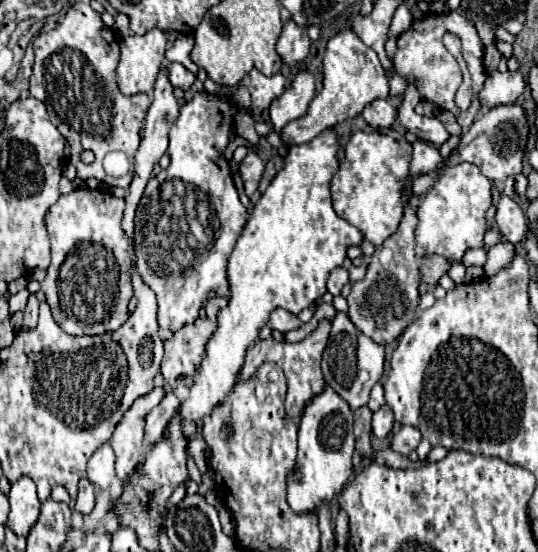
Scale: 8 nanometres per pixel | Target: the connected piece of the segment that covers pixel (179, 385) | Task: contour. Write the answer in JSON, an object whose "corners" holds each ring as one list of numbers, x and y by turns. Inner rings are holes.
{"corners":[[197,318,191,324,185,324,165,344,165,356,161,362,161,374,165,384,183,400,189,392,191,380,199,360,203,360,203,348,215,332,215,324,207,318]]}

